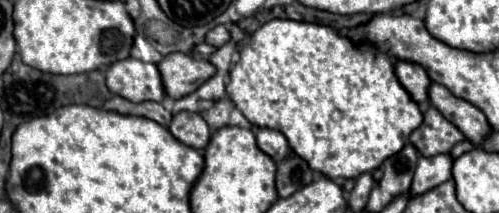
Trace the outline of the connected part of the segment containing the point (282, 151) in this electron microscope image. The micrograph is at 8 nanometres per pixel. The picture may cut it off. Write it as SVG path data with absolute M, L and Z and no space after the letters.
M255 128L255 138L257 138L257 146L271 156L275 162L281 162L287 152L289 152L289 144L285 140L285 136L277 130L271 128Z

